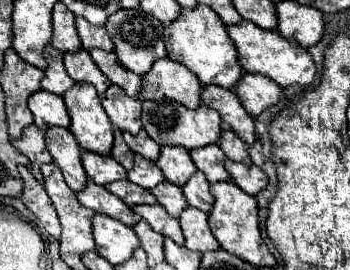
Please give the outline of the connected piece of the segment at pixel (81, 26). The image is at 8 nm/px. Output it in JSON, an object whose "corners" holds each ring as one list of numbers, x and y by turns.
{"corners":[[77,17,77,33,79,33,79,39,83,43,83,49,99,47,99,49,105,49,105,51,113,51,113,41,109,39,105,27,91,25,83,17]]}

